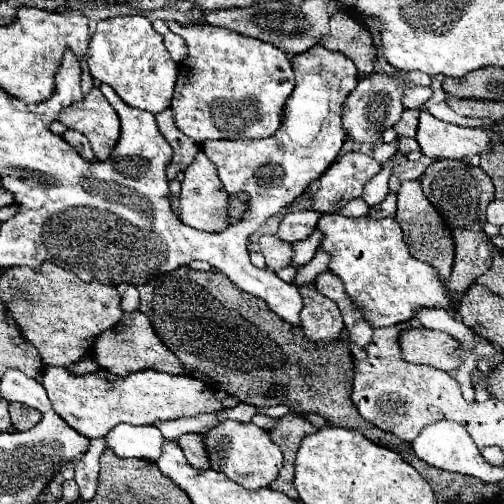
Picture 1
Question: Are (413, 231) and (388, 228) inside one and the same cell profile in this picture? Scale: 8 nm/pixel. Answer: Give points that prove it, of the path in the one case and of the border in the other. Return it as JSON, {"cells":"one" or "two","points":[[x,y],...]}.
{"cells":"two","points":[[395,217],[396,222],[400,225],[404,242],[408,245],[410,254],[416,260],[427,262],[429,267],[434,267],[437,275],[444,281]]}

